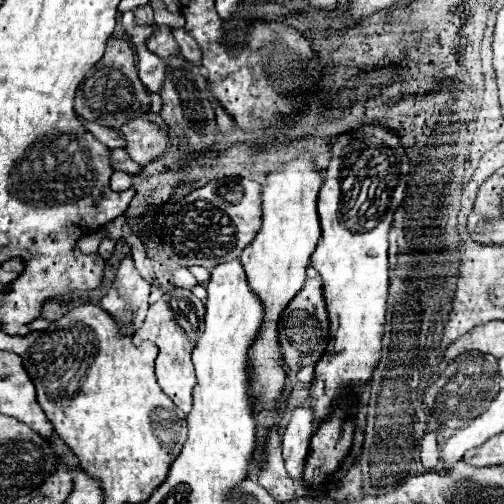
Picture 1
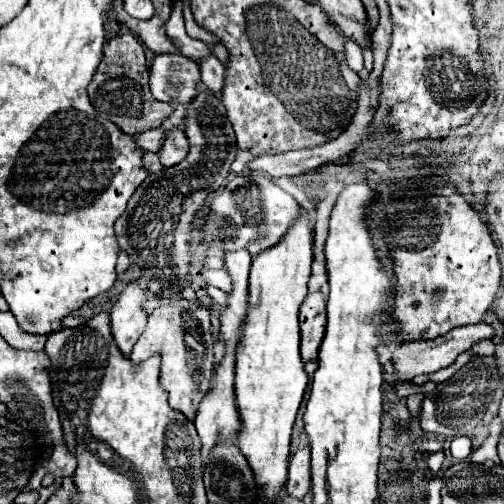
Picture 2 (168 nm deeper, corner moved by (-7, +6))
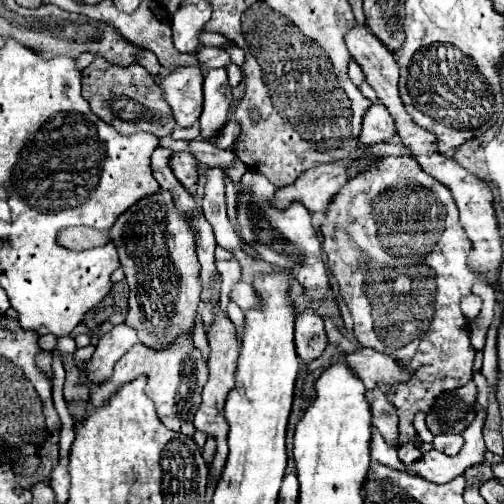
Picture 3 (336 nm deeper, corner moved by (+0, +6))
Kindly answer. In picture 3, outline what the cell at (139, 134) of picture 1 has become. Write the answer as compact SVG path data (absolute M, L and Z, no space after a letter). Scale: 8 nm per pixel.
M178 151L170 157L170 169L176 175L176 179L190 191L196 189L196 159L186 153L186 151Z

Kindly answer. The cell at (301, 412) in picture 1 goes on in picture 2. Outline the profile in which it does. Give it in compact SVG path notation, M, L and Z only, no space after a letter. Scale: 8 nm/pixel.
M307 445L299 449L289 461L289 481L287 493L295 499L303 499L311 489L311 467L309 467L309 449Z

